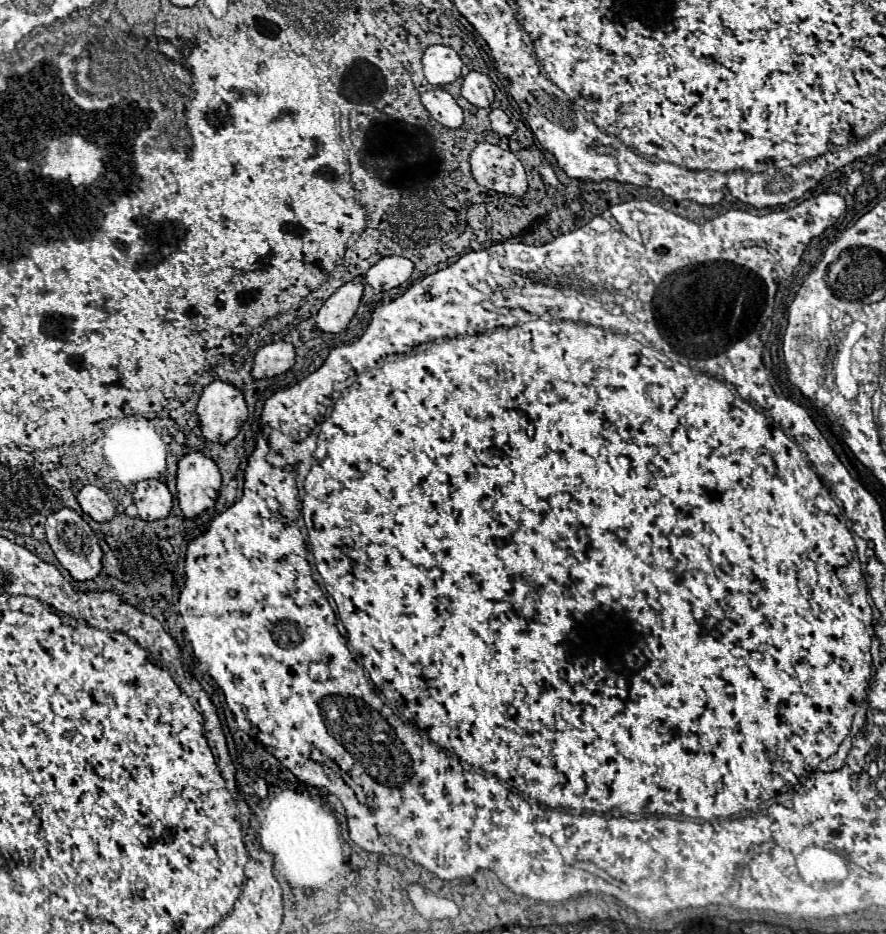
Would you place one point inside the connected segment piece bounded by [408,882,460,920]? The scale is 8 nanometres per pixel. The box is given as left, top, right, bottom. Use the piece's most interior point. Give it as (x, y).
(427, 903)

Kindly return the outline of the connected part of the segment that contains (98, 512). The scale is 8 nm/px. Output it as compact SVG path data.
M84 486L78 492L78 502L82 510L96 522L108 522L116 516L116 508L110 498L96 486Z

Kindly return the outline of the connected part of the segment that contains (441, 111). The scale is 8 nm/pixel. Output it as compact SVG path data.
M434 88L426 94L420 96L424 108L446 128L452 128L452 130L458 130L462 128L462 122L464 122L464 114L462 114L462 108L456 104L456 100L442 88Z

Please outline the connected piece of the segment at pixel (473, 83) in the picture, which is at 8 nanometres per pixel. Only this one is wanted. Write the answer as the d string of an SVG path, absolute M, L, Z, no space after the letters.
M470 72L464 76L462 96L476 108L488 108L494 102L492 80L482 72Z

